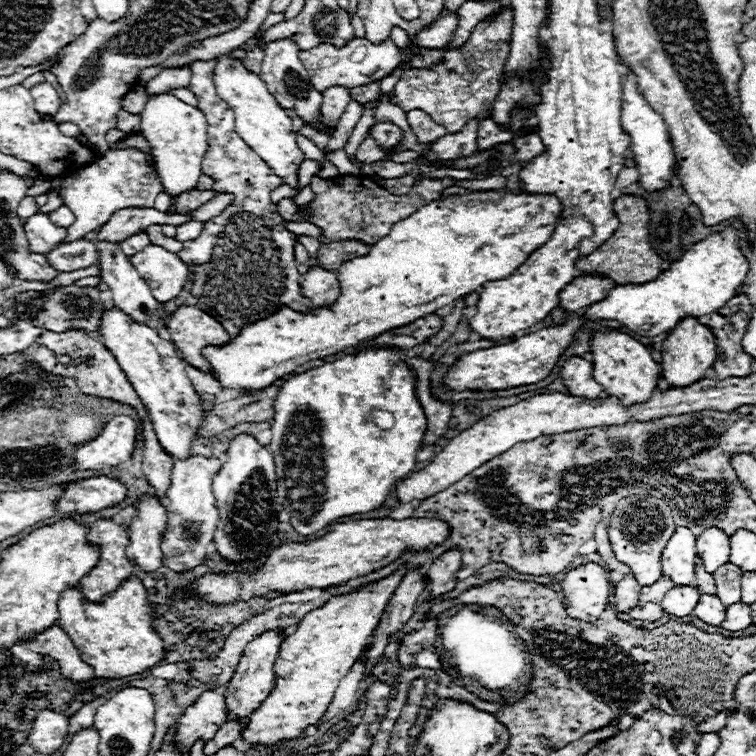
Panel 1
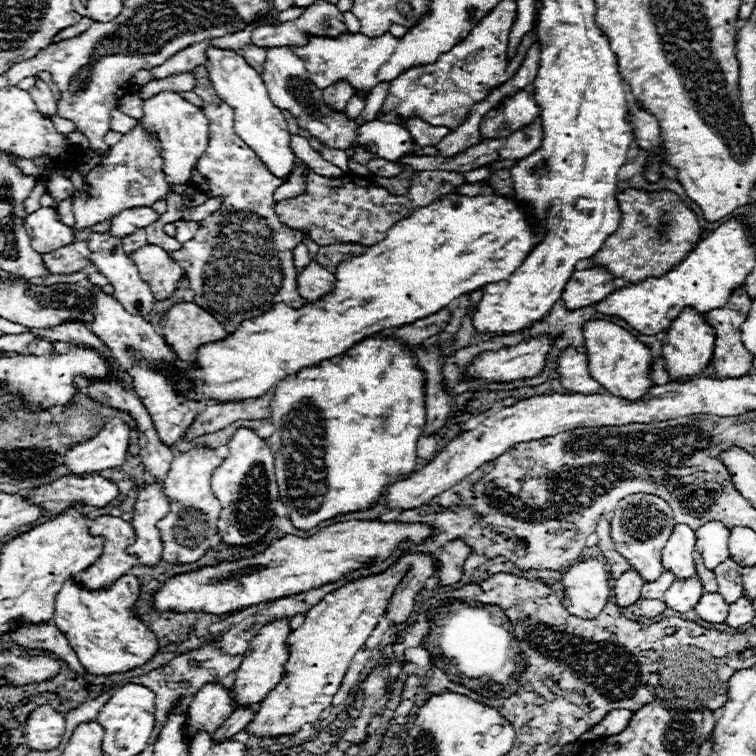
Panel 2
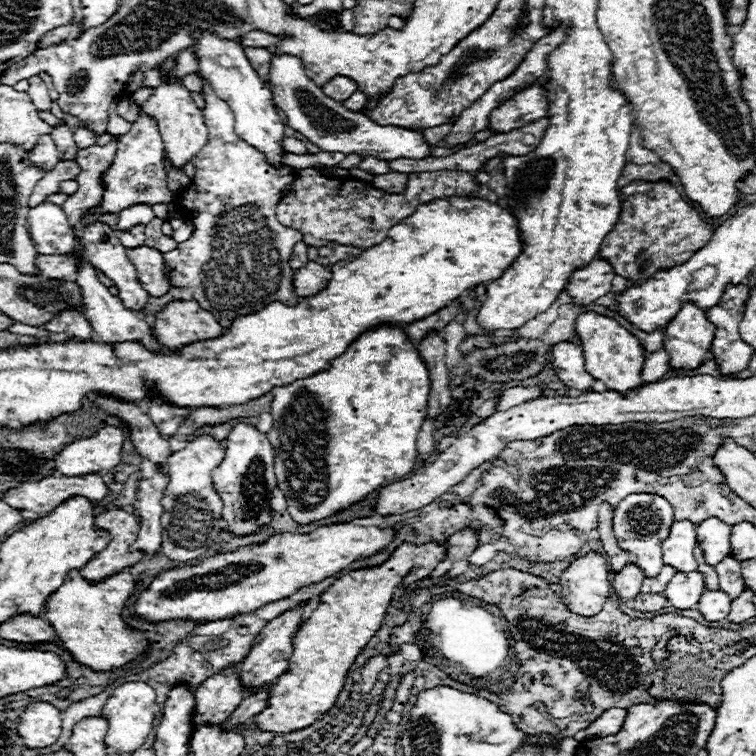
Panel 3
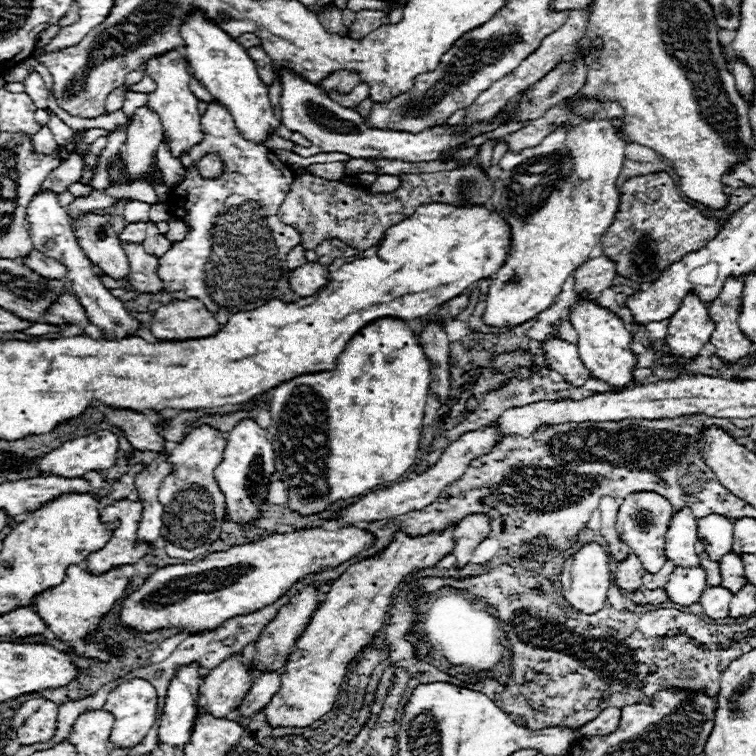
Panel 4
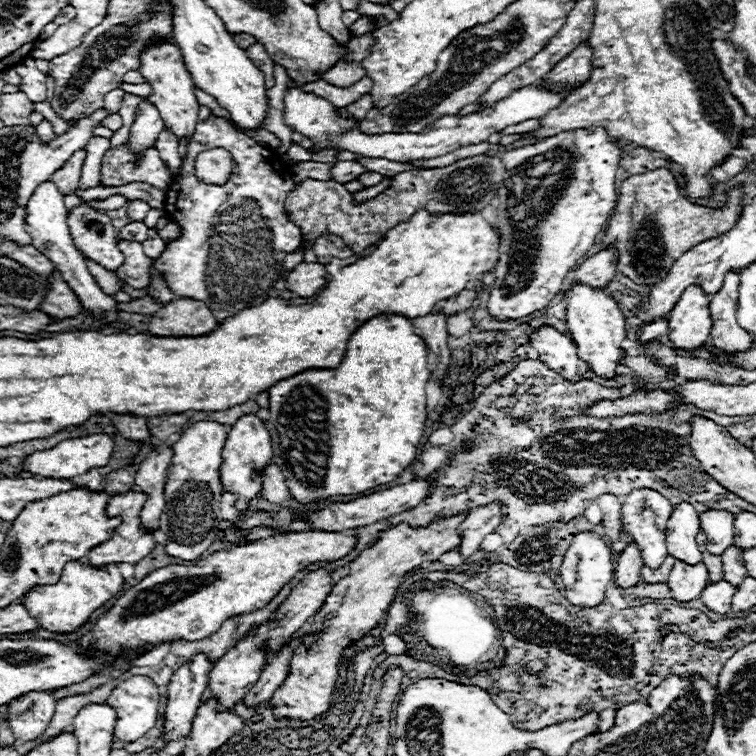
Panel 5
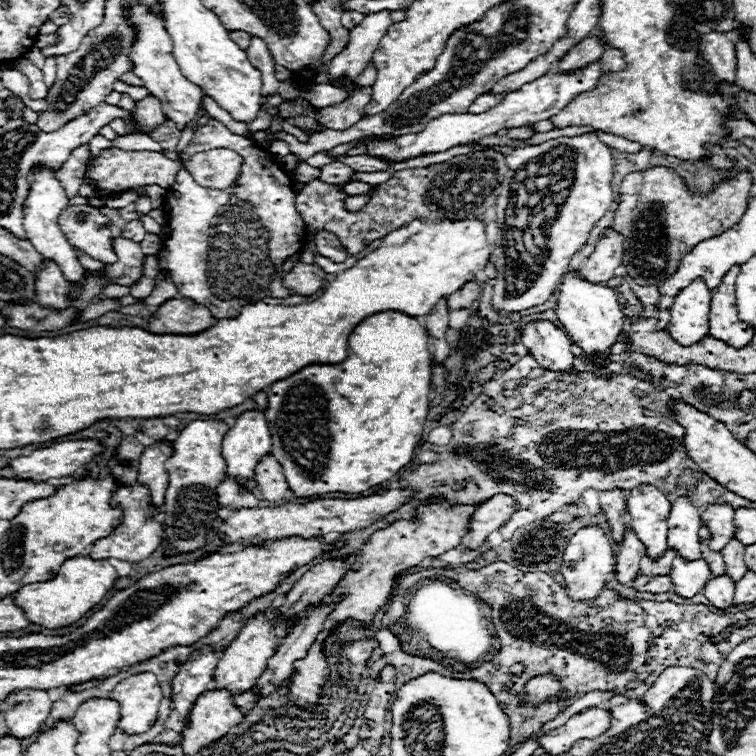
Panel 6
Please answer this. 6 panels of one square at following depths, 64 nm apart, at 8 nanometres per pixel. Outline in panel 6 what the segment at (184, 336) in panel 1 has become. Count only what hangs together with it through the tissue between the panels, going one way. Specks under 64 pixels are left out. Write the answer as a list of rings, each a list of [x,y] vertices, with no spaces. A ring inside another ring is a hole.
[[[172,298],[164,302],[148,320],[152,334],[198,334],[216,324],[210,310],[194,304],[190,298]]]

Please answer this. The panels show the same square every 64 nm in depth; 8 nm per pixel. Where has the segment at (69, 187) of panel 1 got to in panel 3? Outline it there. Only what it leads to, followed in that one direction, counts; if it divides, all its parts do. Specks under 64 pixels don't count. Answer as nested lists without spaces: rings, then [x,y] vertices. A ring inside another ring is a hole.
[[[140,114],[136,122],[132,122],[130,132],[120,136],[118,154],[112,160],[112,166],[102,174],[104,198],[98,206],[90,208],[84,218],[98,218],[98,214],[116,214],[134,204],[166,204],[172,200],[172,192],[166,184],[166,170],[162,156],[164,146],[158,132],[158,126],[146,114]]]

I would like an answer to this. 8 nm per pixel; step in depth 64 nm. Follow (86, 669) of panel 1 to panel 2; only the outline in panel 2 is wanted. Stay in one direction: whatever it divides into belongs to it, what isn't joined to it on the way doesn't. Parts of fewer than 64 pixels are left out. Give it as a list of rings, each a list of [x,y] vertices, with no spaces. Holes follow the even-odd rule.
[[[38,624],[38,626],[22,626],[18,630],[14,630],[10,634],[10,640],[24,646],[24,648],[32,648],[32,650],[48,650],[54,656],[58,656],[58,660],[66,662],[70,670],[74,670],[76,674],[86,674],[84,666],[78,662],[76,652],[70,648],[66,636],[54,626],[54,624]]]

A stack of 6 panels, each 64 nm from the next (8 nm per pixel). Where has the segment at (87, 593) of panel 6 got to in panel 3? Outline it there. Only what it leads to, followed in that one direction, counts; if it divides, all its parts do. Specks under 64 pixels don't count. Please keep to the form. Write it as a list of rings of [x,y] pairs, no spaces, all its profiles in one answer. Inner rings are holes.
[[[72,570],[70,576],[66,576],[64,584],[48,598],[44,620],[48,618],[64,646],[80,664],[96,672],[122,668],[128,662],[140,658],[150,646],[146,636],[142,636],[140,630],[128,626],[122,618],[124,606],[132,596],[134,586],[134,576],[128,572],[120,572],[102,582],[90,584],[78,574],[78,570]]]

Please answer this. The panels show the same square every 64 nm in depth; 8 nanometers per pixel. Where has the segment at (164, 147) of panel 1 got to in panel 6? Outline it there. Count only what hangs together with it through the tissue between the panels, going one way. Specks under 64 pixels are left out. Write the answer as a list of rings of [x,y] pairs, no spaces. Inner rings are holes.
[[[134,6],[130,16],[132,16],[132,22],[138,26],[138,38],[130,52],[130,60],[134,62],[132,72],[136,76],[140,76],[144,80],[144,86],[150,90],[150,94],[160,100],[164,116],[168,120],[174,120],[174,124],[178,124],[180,130],[186,130],[188,124],[194,120],[194,116],[200,110],[202,90],[200,90],[200,86],[196,86],[182,74],[182,70],[172,54],[172,50],[174,50],[172,40],[170,40],[168,32],[164,30],[162,22],[158,18],[146,14],[144,6]]]

